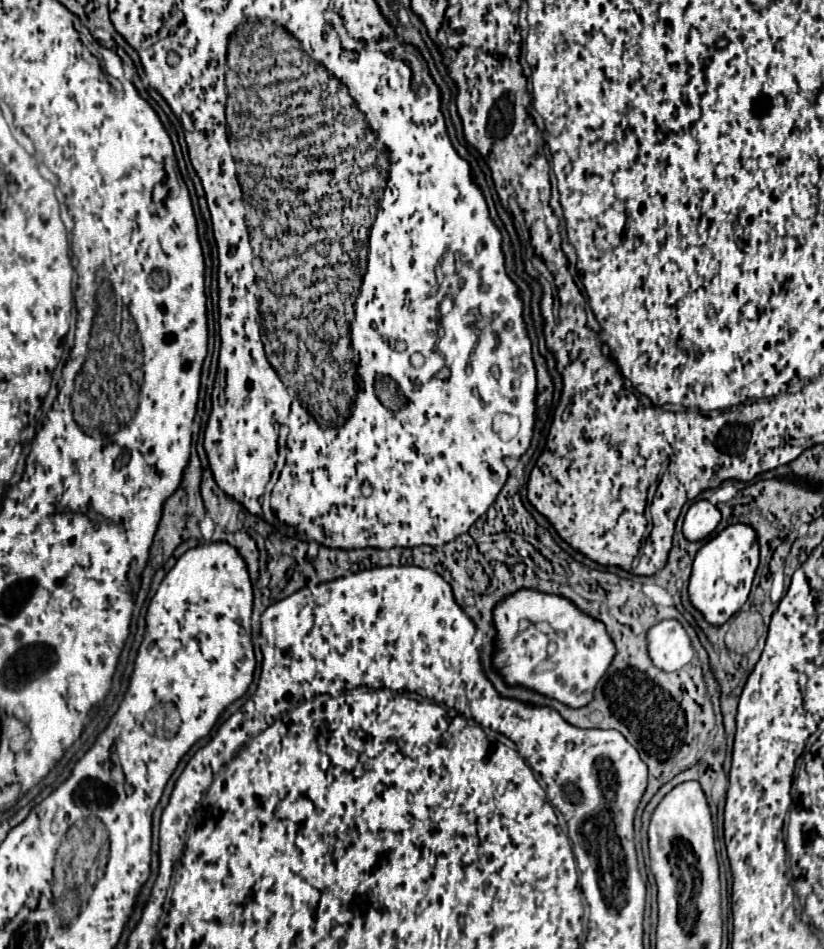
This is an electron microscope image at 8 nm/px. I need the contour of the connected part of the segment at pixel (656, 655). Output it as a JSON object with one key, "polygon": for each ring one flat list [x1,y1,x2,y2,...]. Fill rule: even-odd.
{"polygon":[[660,621,646,631,646,647,660,671,676,671,694,657,690,639,678,621]]}

